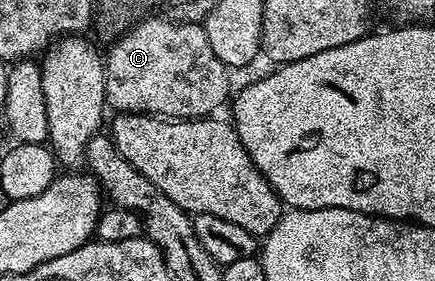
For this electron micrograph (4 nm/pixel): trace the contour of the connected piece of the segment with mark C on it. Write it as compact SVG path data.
M165 16L150 17L121 34L104 57L106 103L118 113L138 113L163 119L211 116L231 96L231 70L212 51L201 24L182 24Z

